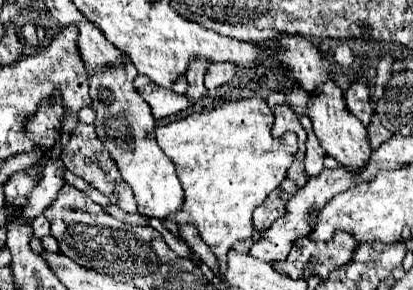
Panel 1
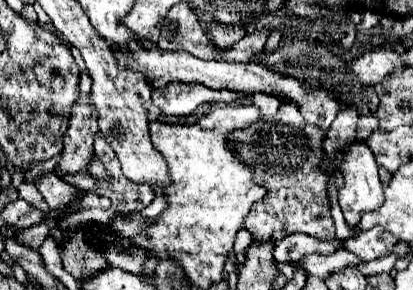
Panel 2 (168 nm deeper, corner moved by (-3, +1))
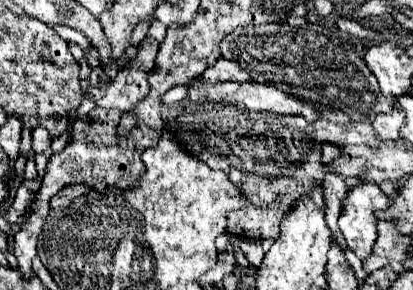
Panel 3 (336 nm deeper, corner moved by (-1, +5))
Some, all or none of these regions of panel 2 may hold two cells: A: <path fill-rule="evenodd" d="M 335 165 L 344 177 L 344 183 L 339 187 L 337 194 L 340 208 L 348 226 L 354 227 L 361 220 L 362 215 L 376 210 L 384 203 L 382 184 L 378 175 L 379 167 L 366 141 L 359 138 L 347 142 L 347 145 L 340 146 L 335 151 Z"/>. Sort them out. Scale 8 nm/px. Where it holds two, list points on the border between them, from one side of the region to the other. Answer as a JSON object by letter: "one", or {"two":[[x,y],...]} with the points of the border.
{"A":"one"}

